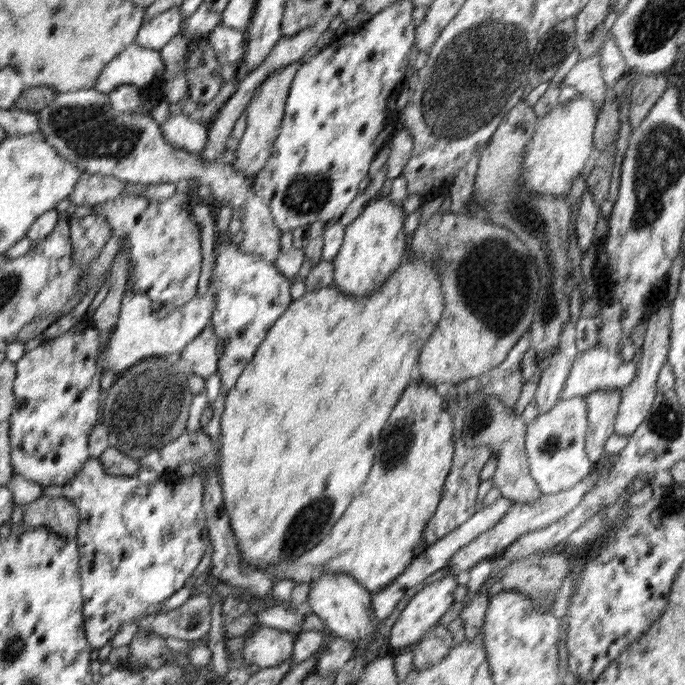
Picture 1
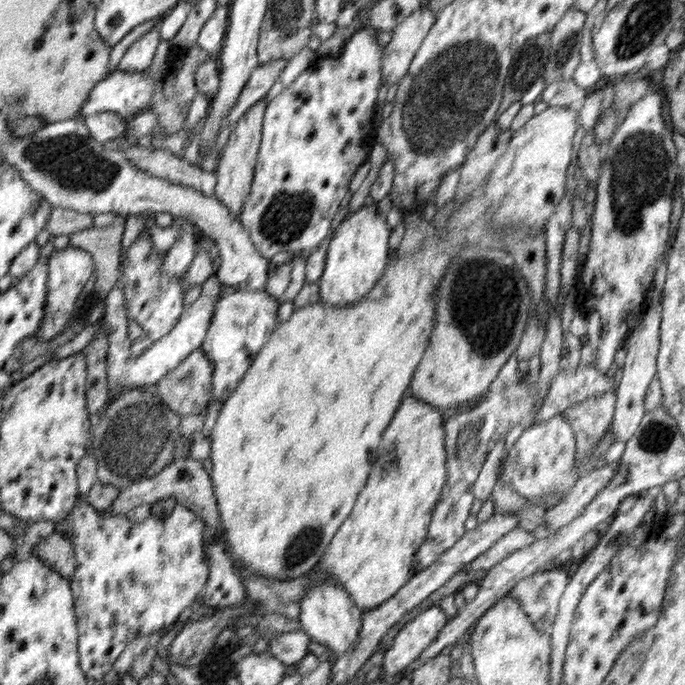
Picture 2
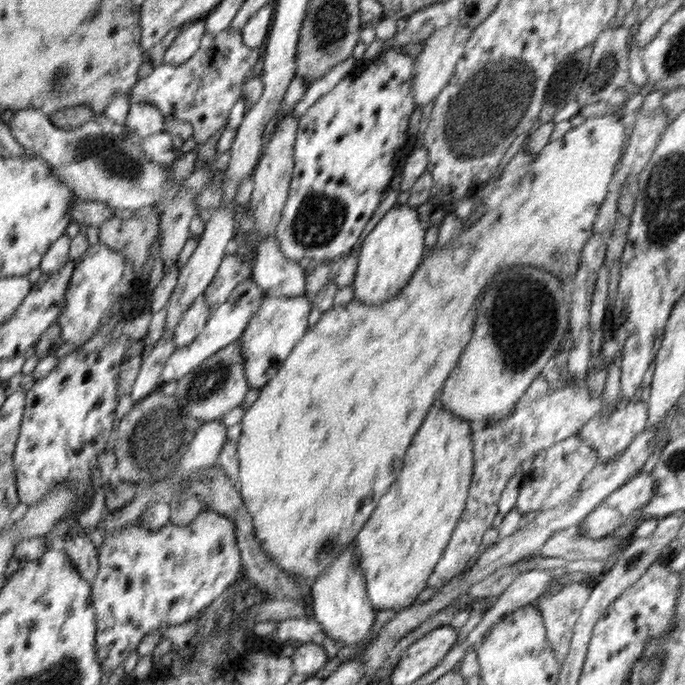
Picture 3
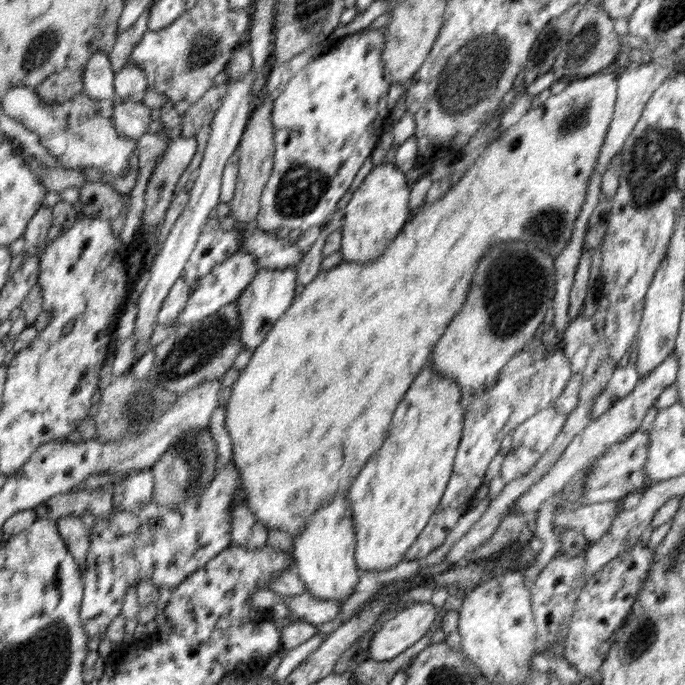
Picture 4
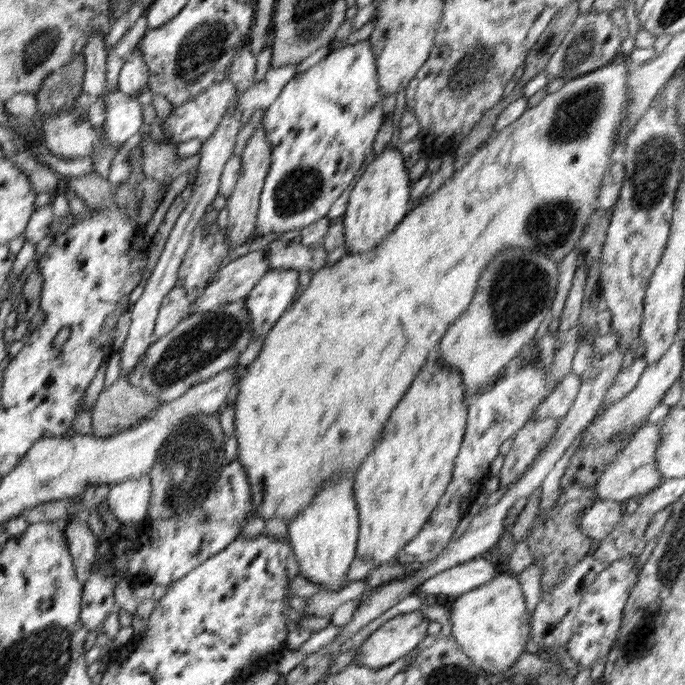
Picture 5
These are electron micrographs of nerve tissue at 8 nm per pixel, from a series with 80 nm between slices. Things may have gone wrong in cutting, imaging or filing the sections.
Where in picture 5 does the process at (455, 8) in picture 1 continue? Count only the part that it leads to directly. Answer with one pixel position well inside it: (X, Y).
(405, 25)

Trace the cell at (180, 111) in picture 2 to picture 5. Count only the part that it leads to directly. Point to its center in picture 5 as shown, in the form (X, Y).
(206, 36)

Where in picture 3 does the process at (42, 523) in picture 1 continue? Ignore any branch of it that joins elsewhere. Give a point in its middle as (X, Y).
(79, 547)

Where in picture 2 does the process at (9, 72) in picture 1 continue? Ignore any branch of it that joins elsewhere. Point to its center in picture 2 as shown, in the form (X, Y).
(62, 163)

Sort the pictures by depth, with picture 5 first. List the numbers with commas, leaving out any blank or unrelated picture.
5, 4, 3, 2, 1

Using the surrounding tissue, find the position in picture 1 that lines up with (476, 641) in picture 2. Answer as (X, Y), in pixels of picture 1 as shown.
(479, 622)

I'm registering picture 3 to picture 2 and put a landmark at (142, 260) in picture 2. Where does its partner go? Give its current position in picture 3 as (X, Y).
(175, 259)

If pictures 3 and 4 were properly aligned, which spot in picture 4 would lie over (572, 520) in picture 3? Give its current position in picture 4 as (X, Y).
(558, 488)

